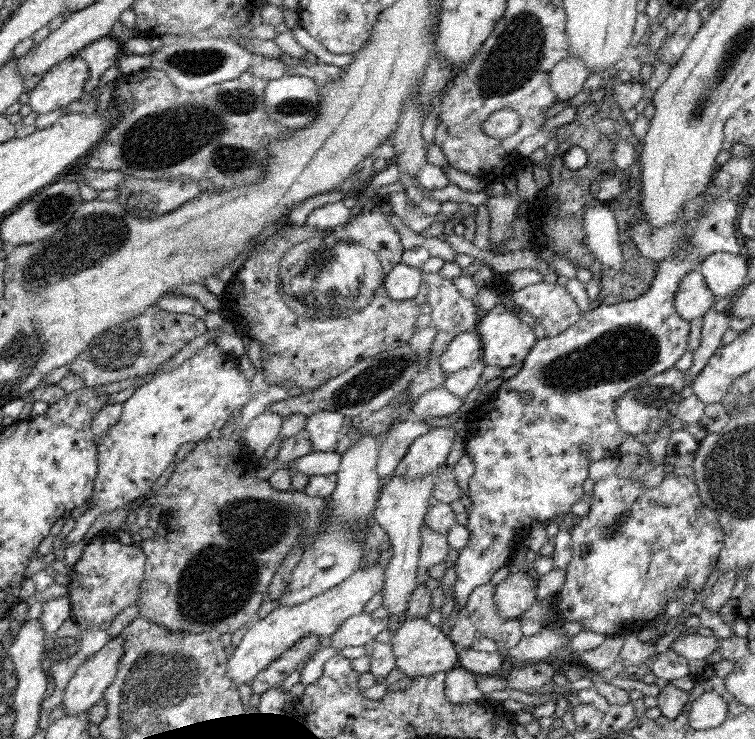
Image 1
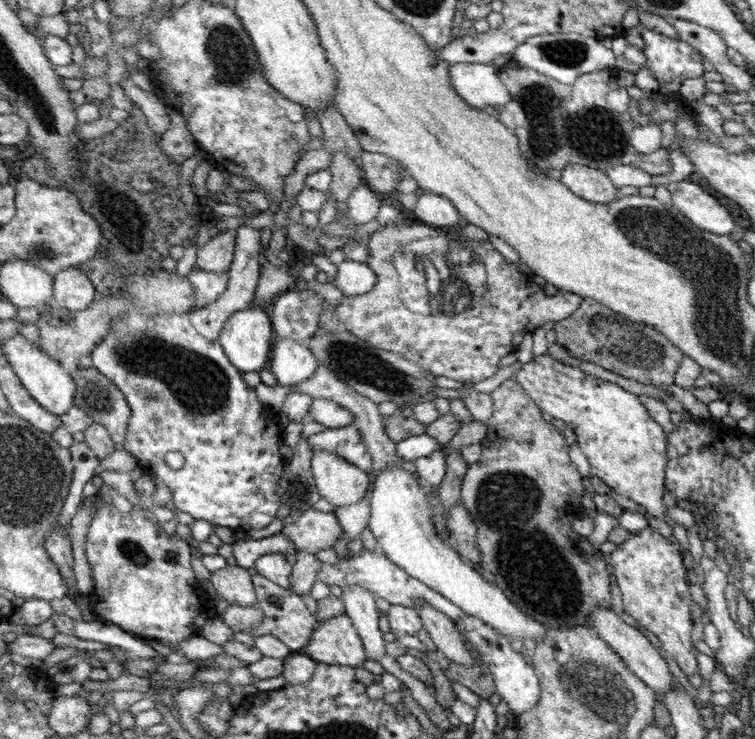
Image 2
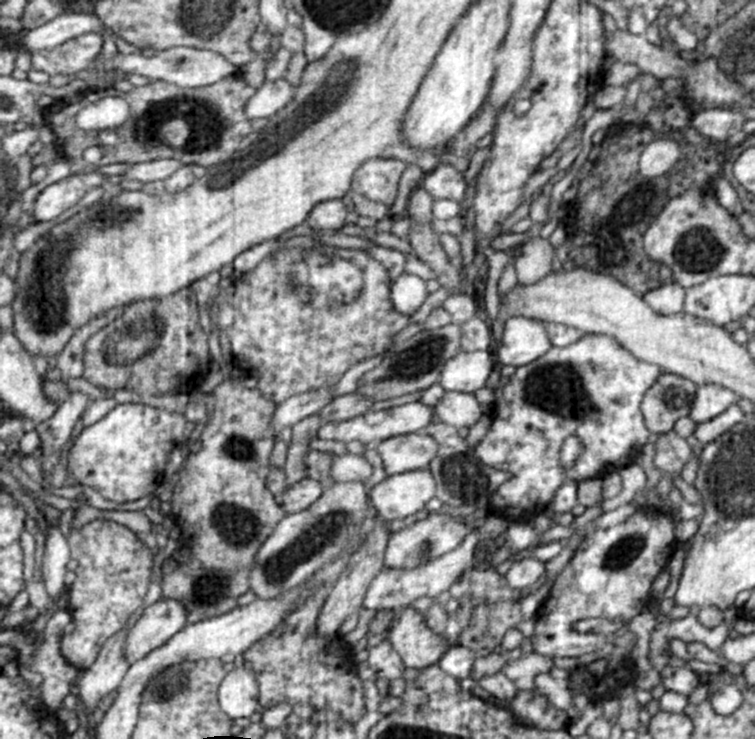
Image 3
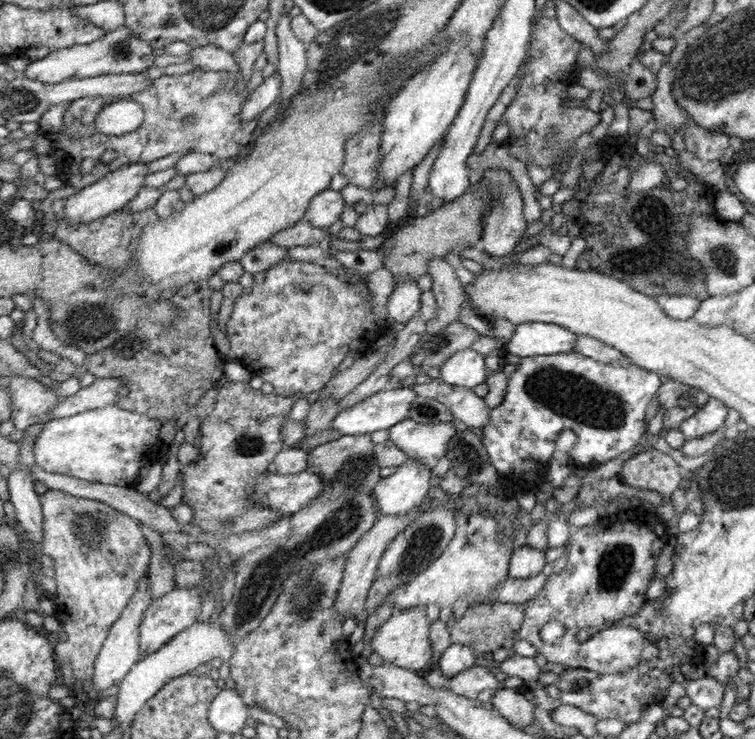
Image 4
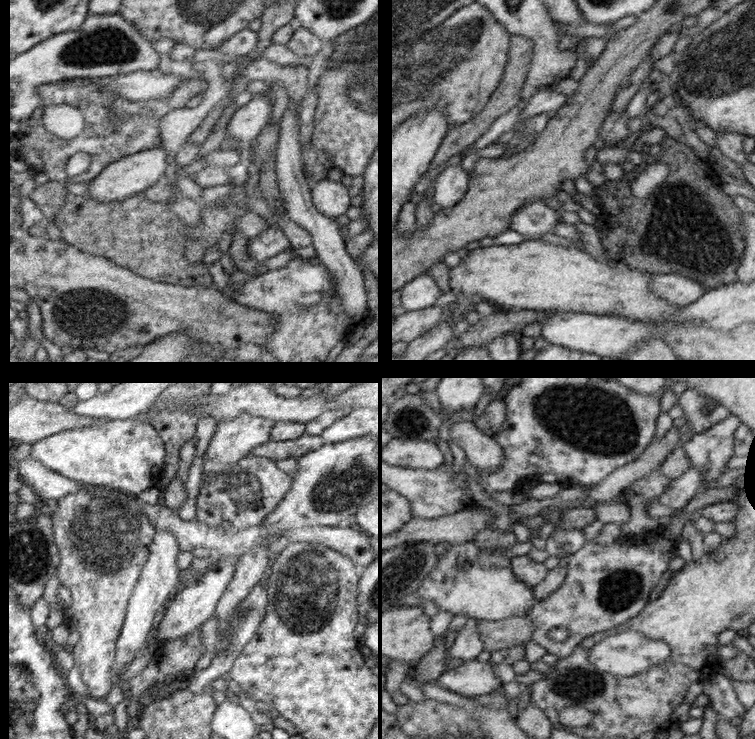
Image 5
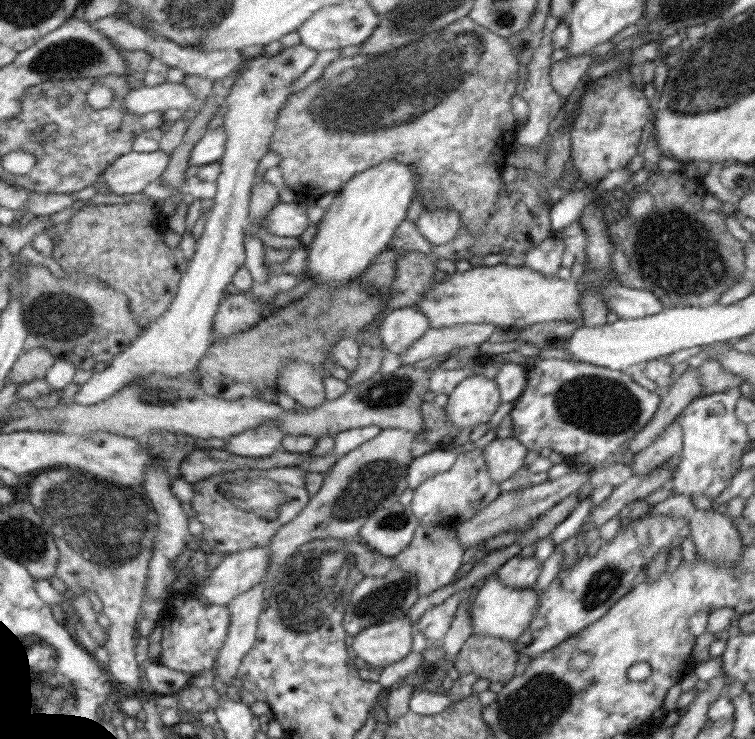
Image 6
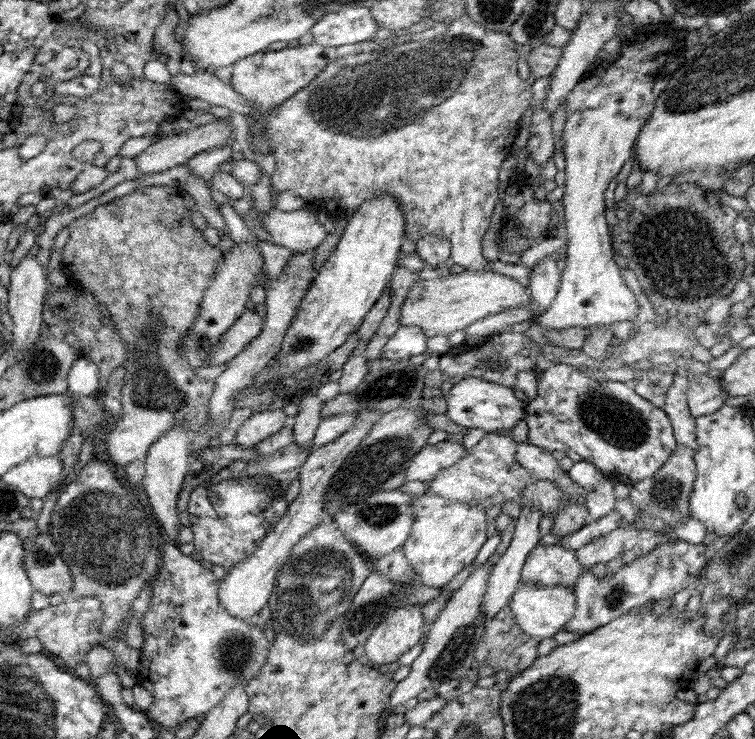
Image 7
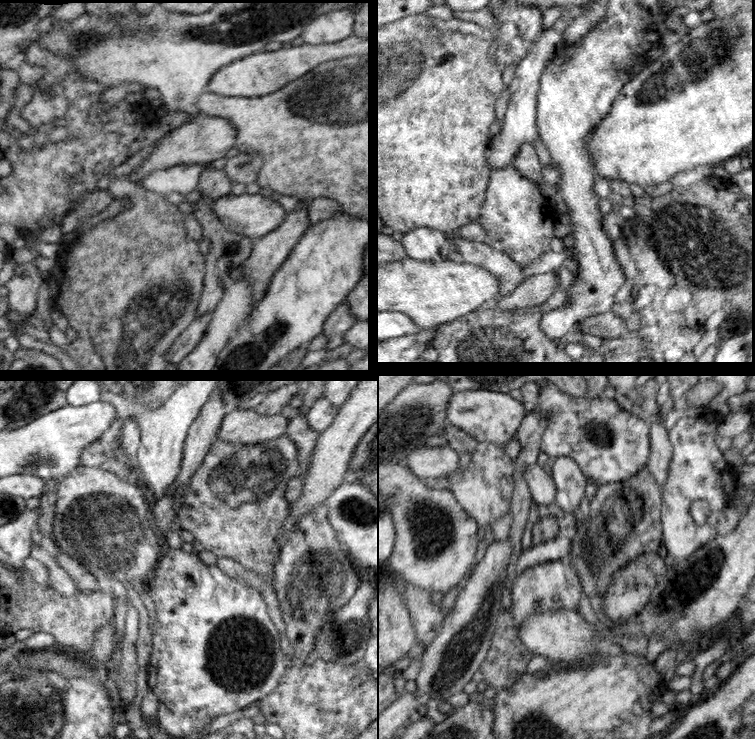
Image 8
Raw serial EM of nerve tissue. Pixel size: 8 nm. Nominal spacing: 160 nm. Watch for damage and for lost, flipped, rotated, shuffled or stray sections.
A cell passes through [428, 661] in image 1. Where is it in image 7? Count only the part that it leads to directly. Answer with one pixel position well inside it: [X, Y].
[399, 631]

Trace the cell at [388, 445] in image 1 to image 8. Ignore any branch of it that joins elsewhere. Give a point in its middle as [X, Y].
[428, 461]

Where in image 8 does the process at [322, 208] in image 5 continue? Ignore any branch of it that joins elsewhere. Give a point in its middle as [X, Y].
[252, 215]

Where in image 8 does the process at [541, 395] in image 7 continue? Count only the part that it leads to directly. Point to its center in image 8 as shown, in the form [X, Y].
[605, 443]

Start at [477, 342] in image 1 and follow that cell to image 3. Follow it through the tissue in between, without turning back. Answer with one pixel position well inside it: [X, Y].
[468, 371]

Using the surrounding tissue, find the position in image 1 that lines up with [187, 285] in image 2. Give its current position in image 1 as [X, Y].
[569, 293]

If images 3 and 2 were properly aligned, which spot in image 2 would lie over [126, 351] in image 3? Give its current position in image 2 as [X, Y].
[631, 352]

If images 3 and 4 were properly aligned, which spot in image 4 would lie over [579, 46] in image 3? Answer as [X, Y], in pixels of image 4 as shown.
[561, 44]

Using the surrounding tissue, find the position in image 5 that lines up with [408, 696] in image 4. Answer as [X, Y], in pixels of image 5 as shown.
[414, 688]

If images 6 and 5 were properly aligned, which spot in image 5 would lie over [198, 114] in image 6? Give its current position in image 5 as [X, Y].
[218, 98]

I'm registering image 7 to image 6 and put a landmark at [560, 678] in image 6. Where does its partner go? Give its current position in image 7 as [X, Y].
[579, 670]

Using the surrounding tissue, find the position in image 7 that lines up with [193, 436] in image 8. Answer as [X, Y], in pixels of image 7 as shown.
[196, 442]

